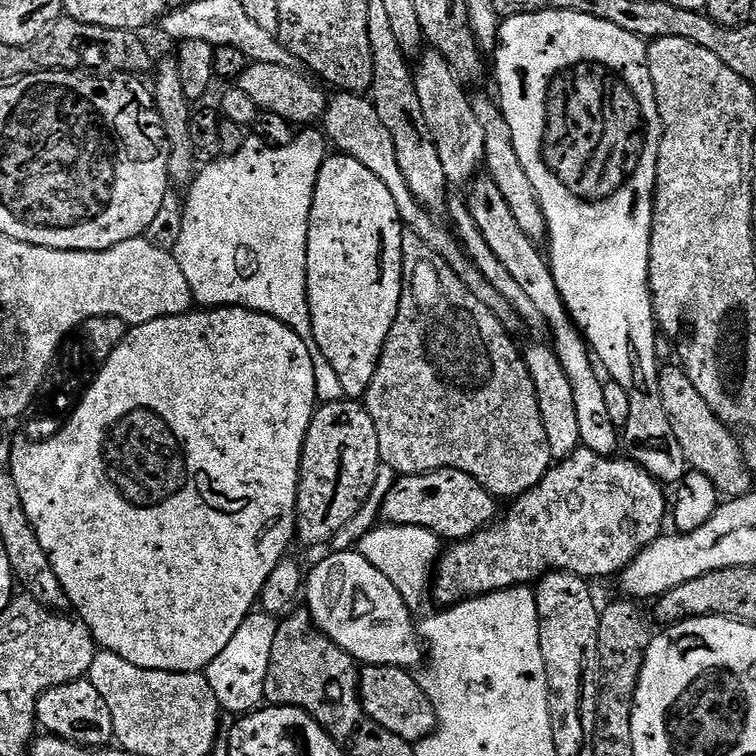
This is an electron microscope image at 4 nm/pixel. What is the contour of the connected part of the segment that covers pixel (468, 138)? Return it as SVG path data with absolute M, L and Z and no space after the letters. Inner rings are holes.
M431 58L423 62L421 68L415 69L418 102L422 102L422 114L426 114L426 126L432 128L432 137L438 150L438 158L442 158L442 170L446 170L449 185L471 185L477 179L476 171L485 163L485 135L481 124L474 118L471 110L469 93L459 76L452 68L439 58Z

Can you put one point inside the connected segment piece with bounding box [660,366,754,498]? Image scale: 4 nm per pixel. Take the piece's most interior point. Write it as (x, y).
(709, 446)

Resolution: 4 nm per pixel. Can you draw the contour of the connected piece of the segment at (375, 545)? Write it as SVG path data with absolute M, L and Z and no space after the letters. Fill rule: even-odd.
M379 526L368 533L358 544L358 551L382 574L390 578L403 600L411 609L417 609L426 588L430 586L432 573L439 559L442 544L439 537L422 527Z

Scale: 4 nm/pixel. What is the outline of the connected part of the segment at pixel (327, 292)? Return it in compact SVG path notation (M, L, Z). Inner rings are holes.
M343 154L335 158L336 164L325 162L322 166L312 195L306 250L306 290L314 342L318 342L318 350L322 350L326 362L334 366L342 381L345 397L360 402L367 397L370 382L374 382L380 355L384 353L398 314L402 286L406 283L402 254L402 238L406 229L390 190L386 190L386 186L382 186L366 166L362 166L362 162Z

